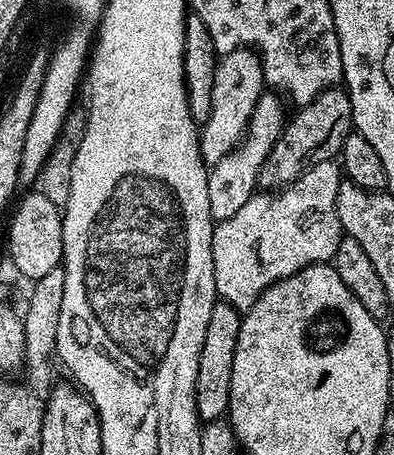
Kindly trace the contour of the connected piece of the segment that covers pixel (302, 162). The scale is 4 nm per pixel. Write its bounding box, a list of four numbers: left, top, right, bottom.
[258,86,354,190]

